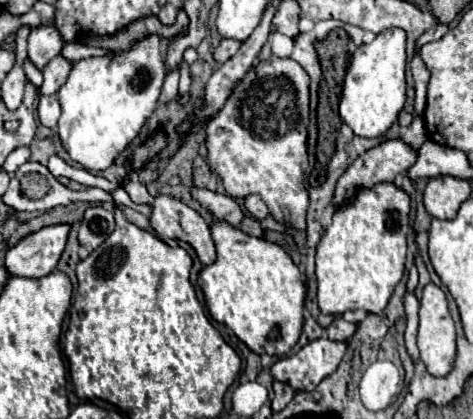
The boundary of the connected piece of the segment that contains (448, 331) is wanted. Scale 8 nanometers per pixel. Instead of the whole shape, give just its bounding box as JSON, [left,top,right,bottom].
[418,284,456,376]

